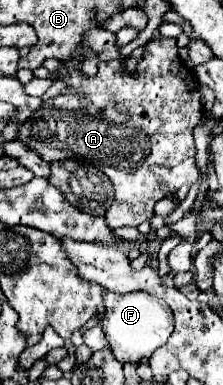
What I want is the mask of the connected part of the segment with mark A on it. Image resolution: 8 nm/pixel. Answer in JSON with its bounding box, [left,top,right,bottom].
[19,30,203,228]

